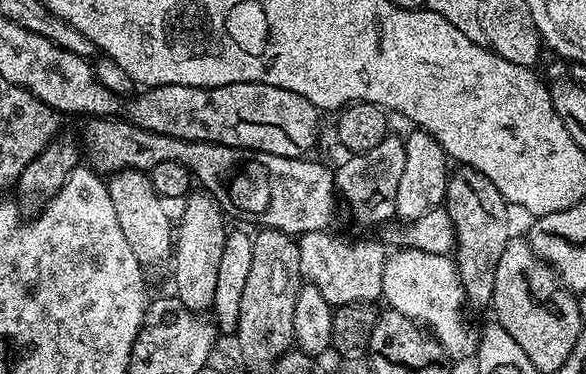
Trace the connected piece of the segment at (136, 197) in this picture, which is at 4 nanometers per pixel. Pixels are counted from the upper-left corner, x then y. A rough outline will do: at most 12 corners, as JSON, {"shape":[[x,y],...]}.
{"shape":[[148,173],[107,178],[115,220],[142,267],[168,263],[175,222]]}

